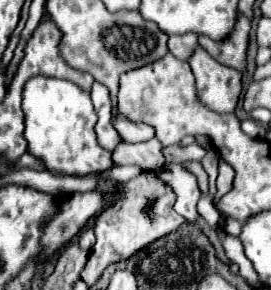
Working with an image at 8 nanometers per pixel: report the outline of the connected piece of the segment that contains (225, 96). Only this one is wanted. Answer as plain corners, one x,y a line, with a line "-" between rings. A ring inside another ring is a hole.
196,46
188,64
196,76
196,88
202,102
214,112
234,112
242,92
240,72
218,64
202,46

